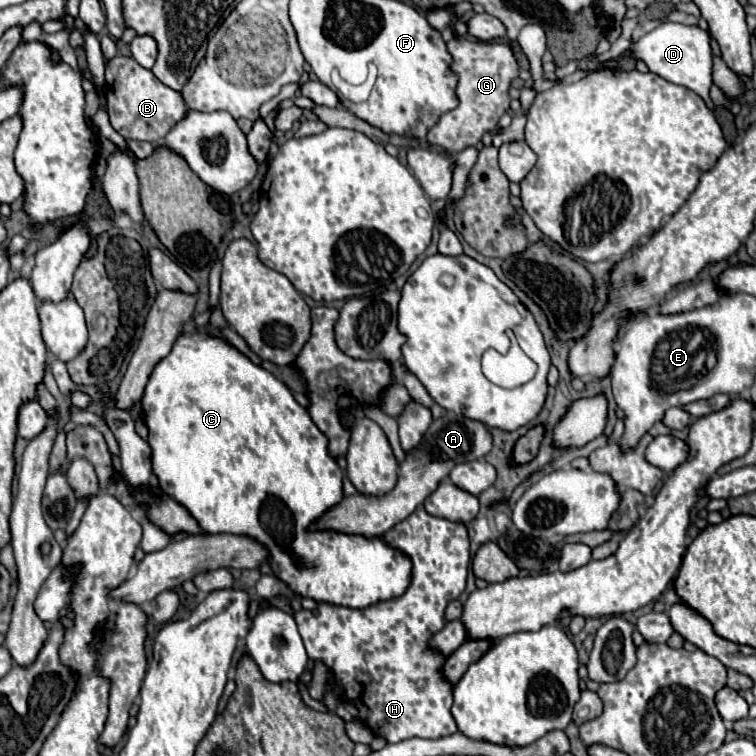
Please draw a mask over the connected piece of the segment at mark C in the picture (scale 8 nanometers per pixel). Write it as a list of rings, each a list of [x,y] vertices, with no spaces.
[[[181,332],[171,348],[171,352],[153,368],[149,382],[145,386],[143,398],[143,418],[149,428],[149,446],[151,446],[151,466],[153,472],[159,480],[159,486],[165,494],[175,498],[179,504],[183,504],[193,518],[199,522],[199,526],[209,532],[209,534],[245,534],[261,544],[267,546],[269,550],[269,564],[279,580],[283,580],[295,594],[301,598],[313,598],[315,602],[327,602],[327,604],[337,604],[337,606],[347,606],[347,608],[367,608],[371,604],[377,604],[381,600],[397,598],[401,596],[411,580],[411,560],[401,554],[399,550],[393,550],[387,546],[379,536],[377,538],[365,538],[365,536],[349,536],[349,534],[339,534],[339,532],[309,532],[309,524],[315,522],[327,508],[333,508],[343,500],[343,472],[339,470],[335,458],[327,452],[327,438],[319,428],[313,424],[309,412],[297,404],[289,388],[277,380],[271,372],[261,368],[259,364],[253,364],[245,354],[241,354],[235,346],[225,342],[223,338],[201,334],[201,332]]]

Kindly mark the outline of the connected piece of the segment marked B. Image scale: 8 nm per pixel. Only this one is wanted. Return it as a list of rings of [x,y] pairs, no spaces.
[[[115,56],[105,66],[105,94],[107,94],[107,112],[113,128],[123,138],[161,142],[163,136],[187,114],[183,96],[165,84],[161,84],[151,70],[139,66],[133,58]]]

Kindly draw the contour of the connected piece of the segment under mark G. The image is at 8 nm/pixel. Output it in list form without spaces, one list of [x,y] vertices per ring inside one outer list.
[[[467,36],[451,38],[447,50],[453,58],[451,70],[457,74],[457,108],[439,116],[439,120],[427,130],[427,142],[443,152],[459,154],[469,146],[477,146],[485,132],[497,128],[501,116],[509,110],[509,86],[519,78],[519,64],[511,44],[505,42],[481,42]]]

